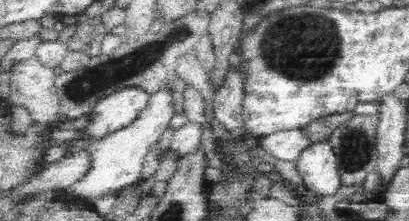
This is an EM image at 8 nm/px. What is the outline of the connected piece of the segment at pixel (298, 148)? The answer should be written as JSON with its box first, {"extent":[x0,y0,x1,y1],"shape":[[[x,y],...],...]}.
{"extent":[259,129,310,162],"shape":[[[290,129],[288,131],[276,131],[267,137],[260,139],[259,147],[268,155],[280,161],[295,162],[300,153],[310,144],[302,129]]]}

